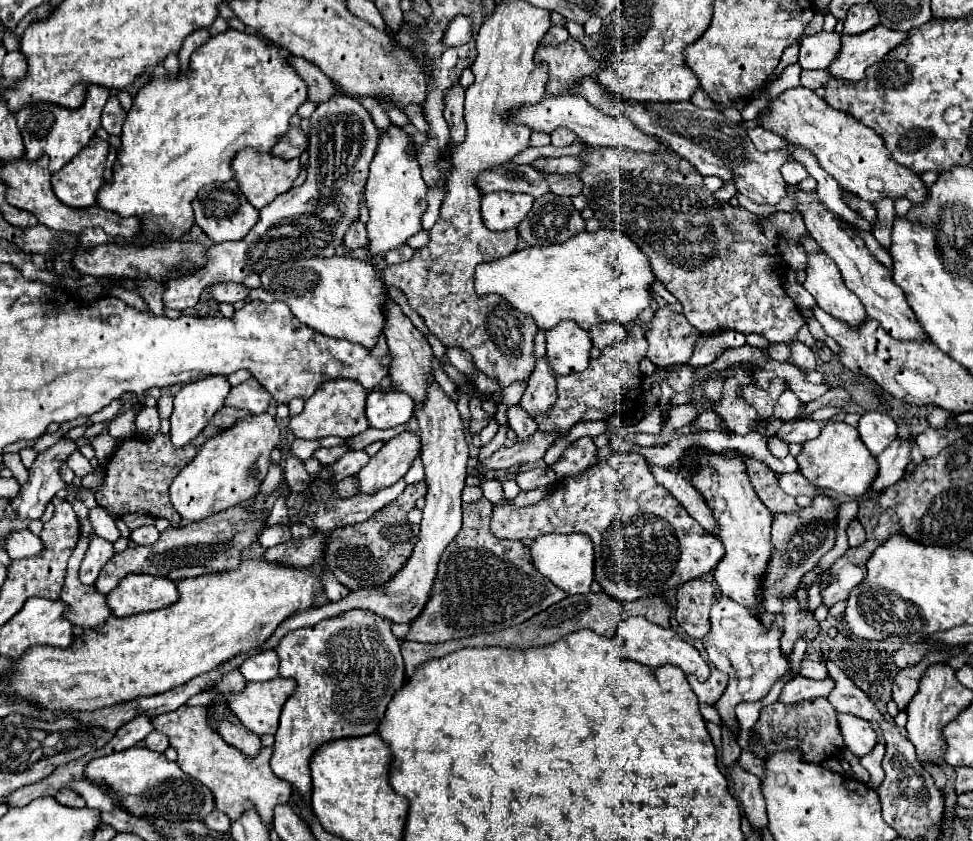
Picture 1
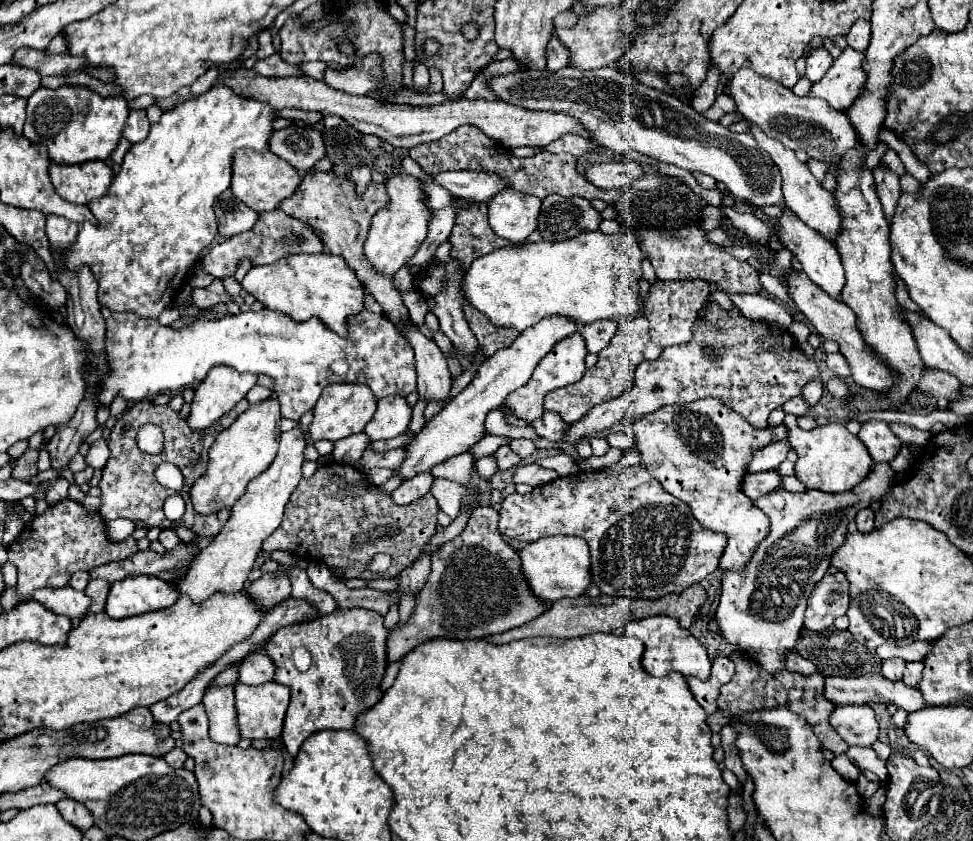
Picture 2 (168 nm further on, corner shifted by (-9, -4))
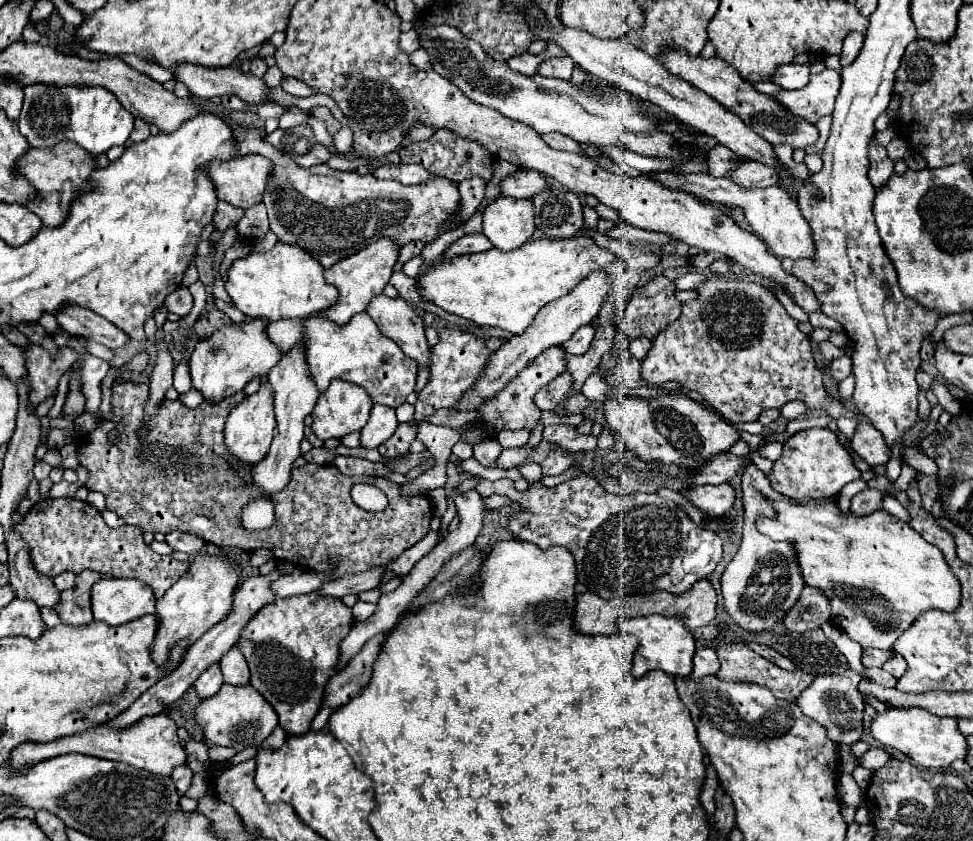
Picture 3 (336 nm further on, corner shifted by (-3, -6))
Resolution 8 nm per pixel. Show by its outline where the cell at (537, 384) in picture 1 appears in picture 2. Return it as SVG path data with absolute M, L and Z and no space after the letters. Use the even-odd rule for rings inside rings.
M545 412L541 420L535 420L535 430L537 434L541 434L543 438L551 440L551 442L563 442L565 436L567 436L567 428L569 424L565 424L561 420L559 414L553 414L553 412Z

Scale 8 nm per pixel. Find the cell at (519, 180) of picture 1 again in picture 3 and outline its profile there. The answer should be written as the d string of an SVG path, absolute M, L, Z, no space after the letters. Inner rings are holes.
M385 164L373 172L375 178L385 178L385 180L397 180L401 184L419 184L429 178L439 178L435 174L429 174L423 166L417 164Z

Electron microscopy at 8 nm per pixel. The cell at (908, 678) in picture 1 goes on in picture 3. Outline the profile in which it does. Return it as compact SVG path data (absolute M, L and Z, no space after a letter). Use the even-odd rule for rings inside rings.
M895 654L891 660L887 660L885 664L885 670L887 672L891 672L895 678L901 678L903 674L905 674L905 670L907 670L907 662L905 662L905 658L901 658L899 654Z

